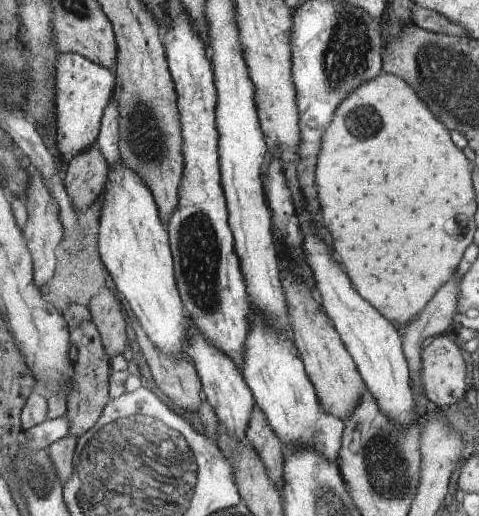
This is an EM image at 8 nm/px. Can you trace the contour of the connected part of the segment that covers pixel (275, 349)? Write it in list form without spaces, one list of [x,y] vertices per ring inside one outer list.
[[[260,314],[254,315],[243,374],[255,400],[265,411],[286,449],[290,446],[306,446],[324,454],[328,460],[338,461],[344,422],[322,409],[317,389],[308,375],[297,346],[286,334],[273,332]]]

